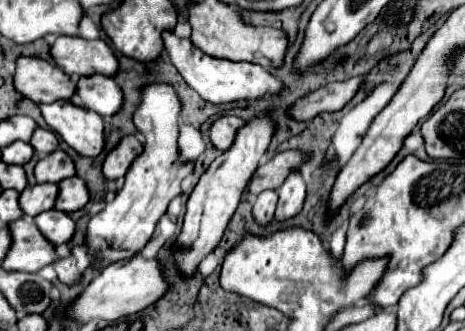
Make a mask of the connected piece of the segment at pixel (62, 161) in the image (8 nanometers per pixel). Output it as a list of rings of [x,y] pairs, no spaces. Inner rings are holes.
[[[56,150],[56,152],[42,158],[36,164],[34,174],[36,174],[38,182],[54,182],[54,184],[58,184],[58,182],[62,182],[66,178],[76,176],[76,170],[74,170],[72,158],[66,152]]]

